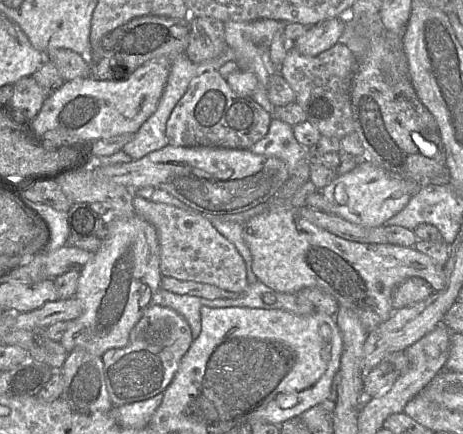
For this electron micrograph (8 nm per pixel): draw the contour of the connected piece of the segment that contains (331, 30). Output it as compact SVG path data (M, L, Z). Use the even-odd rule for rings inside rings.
M337 17L321 21L294 40L291 45L301 54L316 56L330 49L343 39L344 18Z

